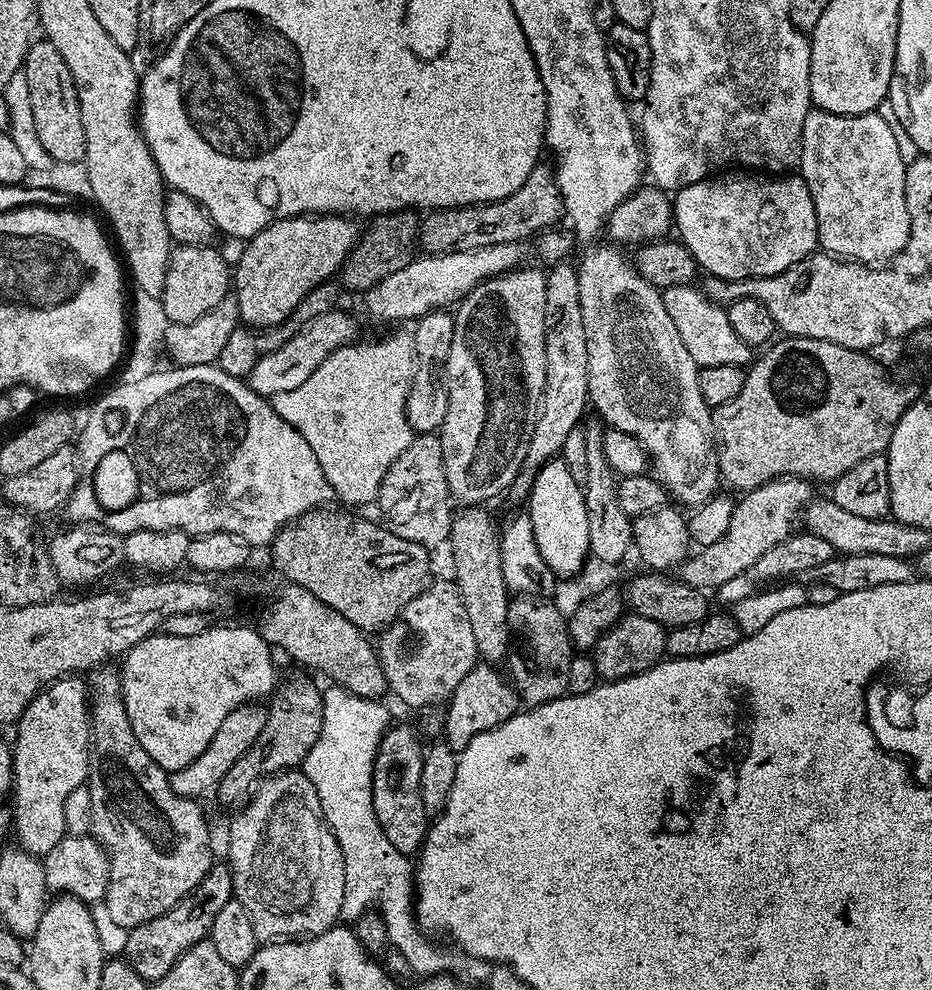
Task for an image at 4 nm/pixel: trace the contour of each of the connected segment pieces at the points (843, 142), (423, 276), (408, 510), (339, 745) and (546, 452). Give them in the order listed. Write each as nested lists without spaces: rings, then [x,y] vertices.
[[[813,107],[802,126],[802,154],[798,165],[799,175],[810,189],[810,198],[814,198],[819,247],[830,256],[869,266],[887,265],[902,251],[910,236],[910,210],[906,210],[906,155],[900,149],[901,137],[893,121],[887,115],[880,115],[879,111],[853,116],[830,114]]]
[[[523,243],[503,244],[441,256],[417,255],[409,264],[402,266],[402,270],[390,274],[390,278],[382,278],[382,282],[363,293],[364,308],[374,319],[384,324],[396,324],[399,320],[415,322],[428,312],[459,305],[482,282],[521,267],[524,247]]]
[[[413,435],[410,446],[406,446],[406,450],[398,454],[398,458],[382,478],[379,504],[384,511],[386,527],[398,534],[398,538],[406,538],[406,542],[420,544],[429,550],[435,550],[439,544],[449,543],[454,519],[454,501],[446,482],[446,466],[442,458],[439,435]]]
[[[339,686],[325,687],[323,693],[322,732],[306,754],[302,770],[306,778],[310,778],[314,790],[318,790],[322,814],[342,850],[344,897],[341,917],[355,922],[374,906],[385,920],[389,945],[402,952],[414,972],[439,973],[440,956],[432,945],[435,943],[421,932],[416,923],[413,861],[390,846],[390,838],[382,834],[382,826],[378,826],[378,818],[374,814],[372,771],[378,746],[390,727],[388,708],[380,700],[350,694]]]
[[[553,263],[549,267],[552,269],[546,272],[546,386],[544,397],[540,400],[540,416],[532,431],[526,458],[507,491],[509,497],[513,496],[520,502],[527,501],[540,467],[548,460],[560,456],[560,448],[566,446],[570,430],[581,427],[585,419],[584,411],[590,408],[586,322],[582,322],[578,268],[575,263],[568,263]]]

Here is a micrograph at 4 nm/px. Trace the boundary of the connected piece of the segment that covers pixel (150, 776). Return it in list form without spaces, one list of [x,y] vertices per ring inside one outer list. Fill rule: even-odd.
[[[96,666],[87,677],[92,722],[92,747],[86,787],[90,792],[90,835],[108,853],[108,889],[102,903],[106,910],[126,929],[137,928],[142,922],[158,918],[175,906],[181,898],[189,896],[200,885],[205,874],[212,869],[212,836],[208,833],[208,820],[191,796],[180,796],[172,788],[169,773],[165,772],[134,738],[130,718],[126,714],[120,691],[120,673],[112,666]]]

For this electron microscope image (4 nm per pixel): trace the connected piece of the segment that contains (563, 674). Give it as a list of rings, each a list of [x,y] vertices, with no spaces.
[[[517,595],[508,605],[512,642],[506,672],[525,705],[535,706],[557,700],[568,692],[570,662],[574,655],[568,621],[547,599]]]

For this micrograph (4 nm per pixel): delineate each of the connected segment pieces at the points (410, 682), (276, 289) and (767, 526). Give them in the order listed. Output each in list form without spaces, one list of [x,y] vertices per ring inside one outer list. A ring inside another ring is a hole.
[[[452,582],[436,583],[429,583],[427,590],[411,600],[398,619],[378,636],[380,665],[391,695],[396,695],[402,703],[409,704],[412,708],[424,708],[435,700],[443,701],[451,696],[458,682],[462,682],[462,678],[466,678],[466,674],[470,674],[470,670],[478,662],[474,633],[470,630],[470,617],[466,614],[466,606],[459,590]]]
[[[348,214],[291,216],[285,220],[276,220],[247,241],[243,245],[244,253],[240,261],[234,264],[234,295],[241,321],[253,330],[272,328],[281,324],[294,310],[294,306],[298,306],[298,302],[302,302],[302,298],[314,290],[314,286],[329,283],[362,239],[361,225],[355,222]]]
[[[789,476],[747,489],[741,495],[744,497],[733,507],[730,527],[726,534],[718,538],[718,542],[693,551],[684,561],[684,583],[695,588],[718,590],[726,582],[730,582],[730,578],[738,578],[738,574],[750,570],[750,566],[754,566],[754,562],[758,562],[758,558],[762,558],[766,550],[778,546],[778,542],[792,535],[797,527],[796,519],[801,519],[802,513],[814,500],[812,488],[813,485],[809,481],[798,476]]]

